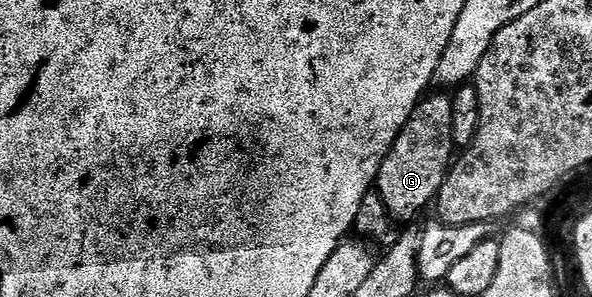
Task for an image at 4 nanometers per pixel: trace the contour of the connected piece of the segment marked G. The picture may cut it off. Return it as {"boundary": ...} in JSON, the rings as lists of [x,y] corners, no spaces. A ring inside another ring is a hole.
{"boundary":[[[448,95],[432,96],[425,96],[410,115],[376,177],[375,192],[379,193],[382,203],[386,203],[386,211],[396,223],[415,222],[412,220],[435,202],[448,170],[454,164],[452,99]]]}

